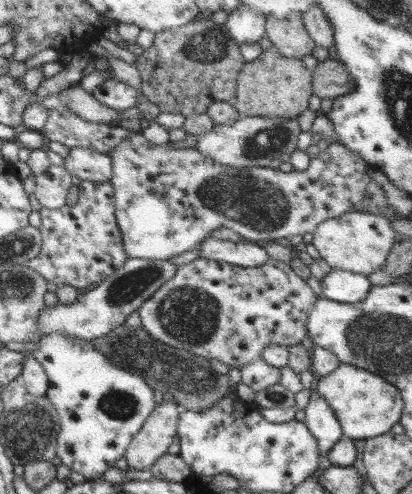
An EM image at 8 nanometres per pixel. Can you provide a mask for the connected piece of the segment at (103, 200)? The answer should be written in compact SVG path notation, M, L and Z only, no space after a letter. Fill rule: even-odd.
M81 180L78 185L78 202L71 206L51 210L43 207L42 237L39 255L26 264L55 285L71 285L76 288L95 287L103 279L115 273L127 261L115 217L114 187L109 182Z

